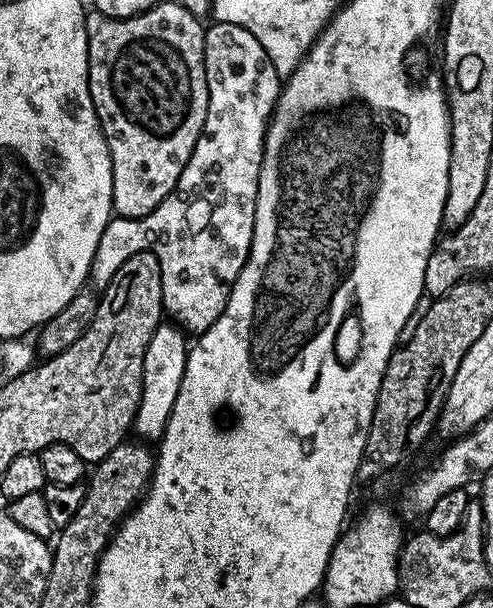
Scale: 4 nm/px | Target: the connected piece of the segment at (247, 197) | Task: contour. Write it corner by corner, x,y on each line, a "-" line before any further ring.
216,21
212,23
212,26
210,24
207,26
204,35
204,70
206,71
206,87
208,88
208,110
206,111
204,133
198,139
198,143
194,147
194,151
190,155
190,159
186,163
186,167
182,171
174,191
170,191
170,195
166,195
166,199
162,199
162,203
158,203
158,207
154,207
154,211
150,211
145,217
109,220
108,225
102,231
102,239
98,239
98,247
92,260
92,272
90,274
91,284
96,284
97,287
95,286
95,288
102,291
110,283
114,271
118,271
118,267
122,267
122,263
126,263
126,259
130,255
151,251
160,264
164,312
179,328
192,335
205,333
220,318
228,302
232,285
238,279
244,264
248,262
248,252
252,246
252,236
254,235
254,211
256,210
256,200
258,199
258,175
262,167
264,136
268,130
268,119
276,109
276,100
280,97
280,90
282,88
282,78
276,74
274,63
270,63
262,43
258,43
258,39
254,39
254,35
250,35
250,31
246,31
234,23

